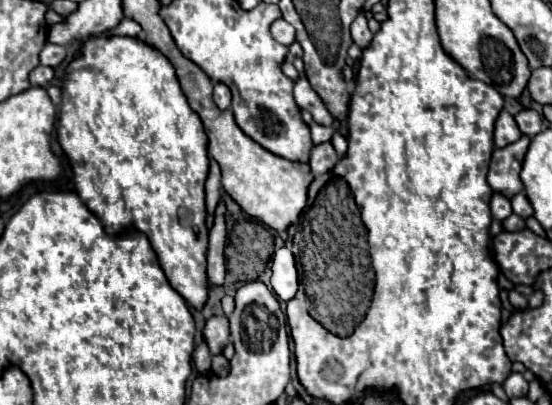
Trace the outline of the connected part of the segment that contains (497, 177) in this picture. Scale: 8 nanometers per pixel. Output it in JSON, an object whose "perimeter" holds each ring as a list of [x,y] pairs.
{"perimeter":[[[522,135],[516,143],[510,143],[510,147],[494,149],[492,153],[488,185],[496,193],[504,195],[506,199],[512,199],[516,193],[524,189],[520,181],[520,169],[522,169],[522,161],[524,161],[528,145],[530,145],[530,139]]]}

